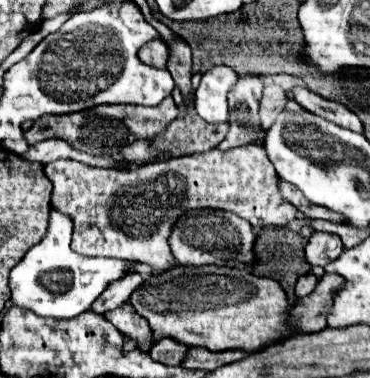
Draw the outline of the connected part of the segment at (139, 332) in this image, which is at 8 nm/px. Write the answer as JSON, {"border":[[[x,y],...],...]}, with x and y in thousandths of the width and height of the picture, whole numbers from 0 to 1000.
{"border":[[[335,802],[330,812],[319,812],[319,817],[297,823],[297,828],[286,828],[281,839],[286,839],[308,865],[319,865],[324,881],[341,881],[341,892],[362,897],[362,902],[373,907],[373,923],[378,923],[378,929],[400,934],[400,923],[405,923],[405,913],[411,913],[411,876],[405,876],[400,854],[395,854],[384,839],[373,839],[346,802]]]}

